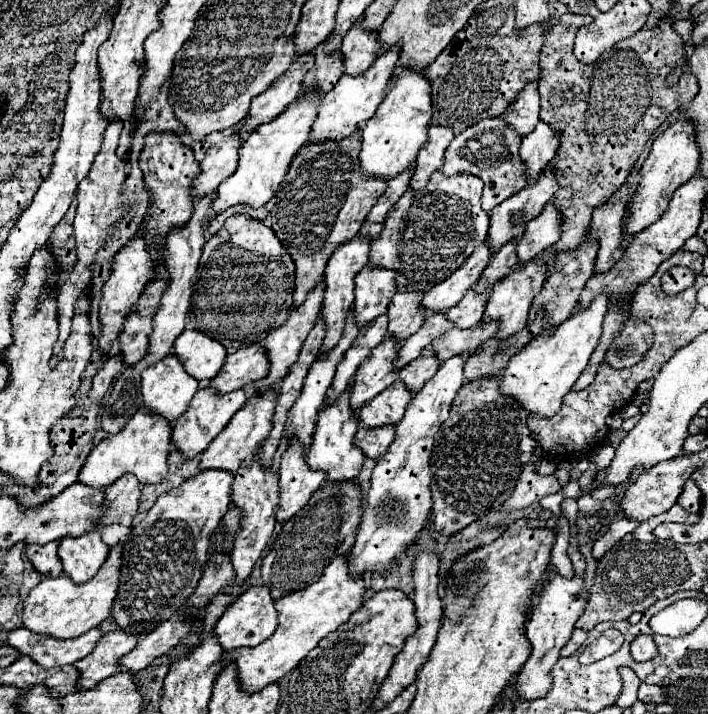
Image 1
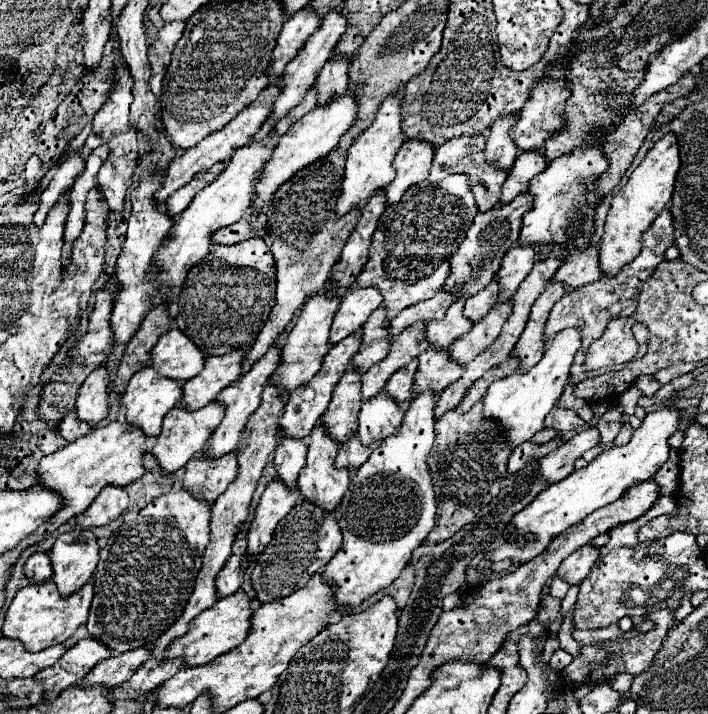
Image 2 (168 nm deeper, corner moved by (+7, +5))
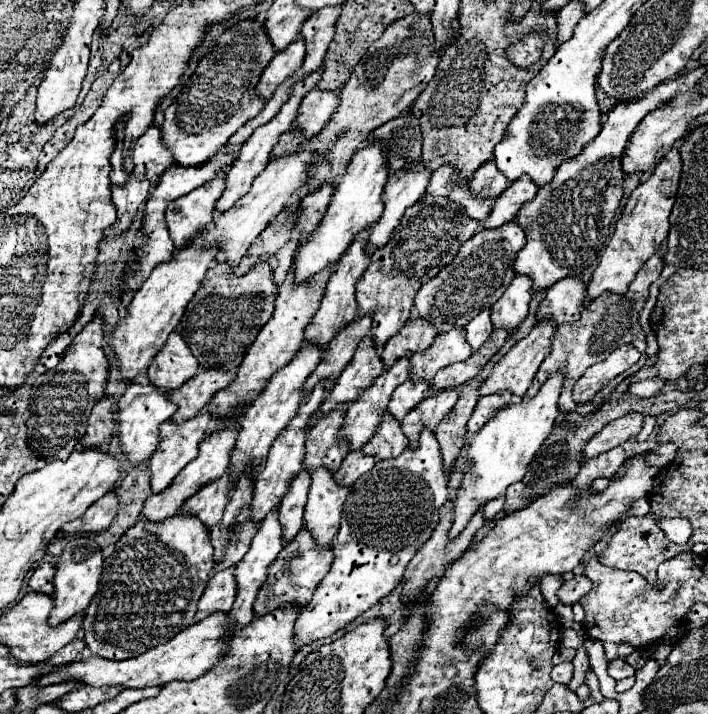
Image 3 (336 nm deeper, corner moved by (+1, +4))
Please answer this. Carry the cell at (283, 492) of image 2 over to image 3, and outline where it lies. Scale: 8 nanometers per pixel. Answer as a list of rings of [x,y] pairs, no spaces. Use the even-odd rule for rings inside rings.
[[[277,509],[271,511],[265,521],[261,523],[257,535],[253,537],[253,543],[251,543],[251,549],[247,551],[247,555],[241,559],[241,563],[237,563],[233,575],[235,575],[235,581],[237,581],[237,597],[235,597],[235,603],[233,603],[233,609],[229,613],[229,617],[233,619],[233,625],[229,629],[229,633],[235,633],[237,629],[243,629],[245,625],[251,623],[253,619],[253,601],[267,577],[267,567],[277,559],[279,551],[283,549],[283,541],[281,541],[281,525],[279,525],[279,517],[277,517]]]

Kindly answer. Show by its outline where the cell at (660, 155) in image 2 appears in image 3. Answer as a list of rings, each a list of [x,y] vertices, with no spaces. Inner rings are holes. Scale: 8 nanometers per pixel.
[[[671,149],[669,155],[661,159],[661,163],[655,167],[653,175],[641,183],[627,199],[625,211],[621,219],[615,225],[615,233],[597,265],[593,271],[593,277],[587,285],[587,299],[593,301],[601,293],[627,293],[631,281],[635,279],[637,271],[645,265],[645,261],[657,253],[663,245],[663,241],[669,235],[669,215],[675,203],[677,195],[677,185],[681,177],[681,157],[677,149]]]

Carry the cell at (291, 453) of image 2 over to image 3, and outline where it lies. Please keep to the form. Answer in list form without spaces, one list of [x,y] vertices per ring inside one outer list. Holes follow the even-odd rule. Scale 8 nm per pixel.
[[[303,469],[303,473],[299,473],[291,481],[291,487],[279,505],[283,543],[289,543],[303,527],[303,509],[305,509],[309,485],[311,485],[311,475],[309,475],[309,471]]]

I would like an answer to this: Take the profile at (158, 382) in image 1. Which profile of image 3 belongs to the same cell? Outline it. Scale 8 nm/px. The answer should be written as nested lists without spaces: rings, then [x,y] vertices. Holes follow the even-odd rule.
[[[131,383],[127,387],[123,397],[117,401],[117,425],[119,425],[117,435],[119,435],[119,447],[127,455],[127,461],[131,465],[141,465],[153,455],[159,443],[159,425],[169,421],[175,411],[177,411],[177,405],[173,405],[167,399],[167,395],[155,385]]]

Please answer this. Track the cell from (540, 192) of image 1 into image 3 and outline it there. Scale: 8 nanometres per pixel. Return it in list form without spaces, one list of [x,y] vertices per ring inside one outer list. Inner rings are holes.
[[[511,221],[501,229],[485,229],[475,233],[469,241],[465,241],[459,249],[459,255],[445,265],[437,277],[427,281],[419,293],[415,295],[415,311],[413,317],[421,317],[429,321],[437,333],[447,333],[455,327],[465,327],[471,317],[481,313],[483,309],[491,309],[495,301],[501,299],[505,289],[509,287],[513,273],[513,261],[517,253],[525,245],[525,231]]]

